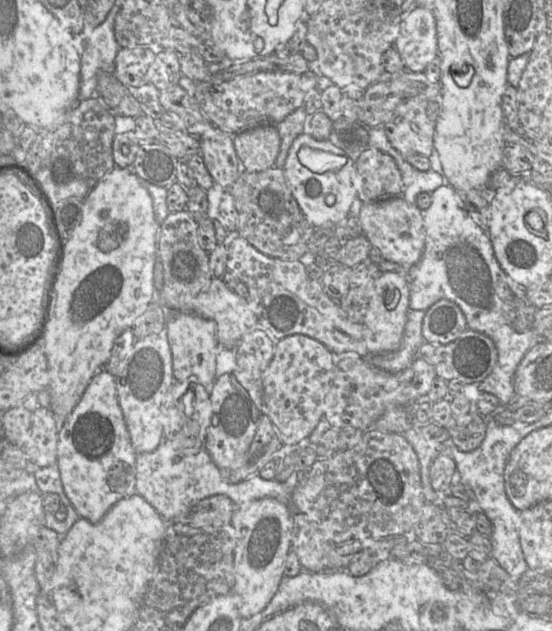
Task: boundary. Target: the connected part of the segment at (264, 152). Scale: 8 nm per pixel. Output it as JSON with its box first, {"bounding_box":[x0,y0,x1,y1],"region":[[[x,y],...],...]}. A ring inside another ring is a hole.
{"bounding_box":[233,124,280,172],"region":[[[263,124],[235,134],[233,144],[243,170],[259,172],[274,166],[280,136],[274,124]]]}

